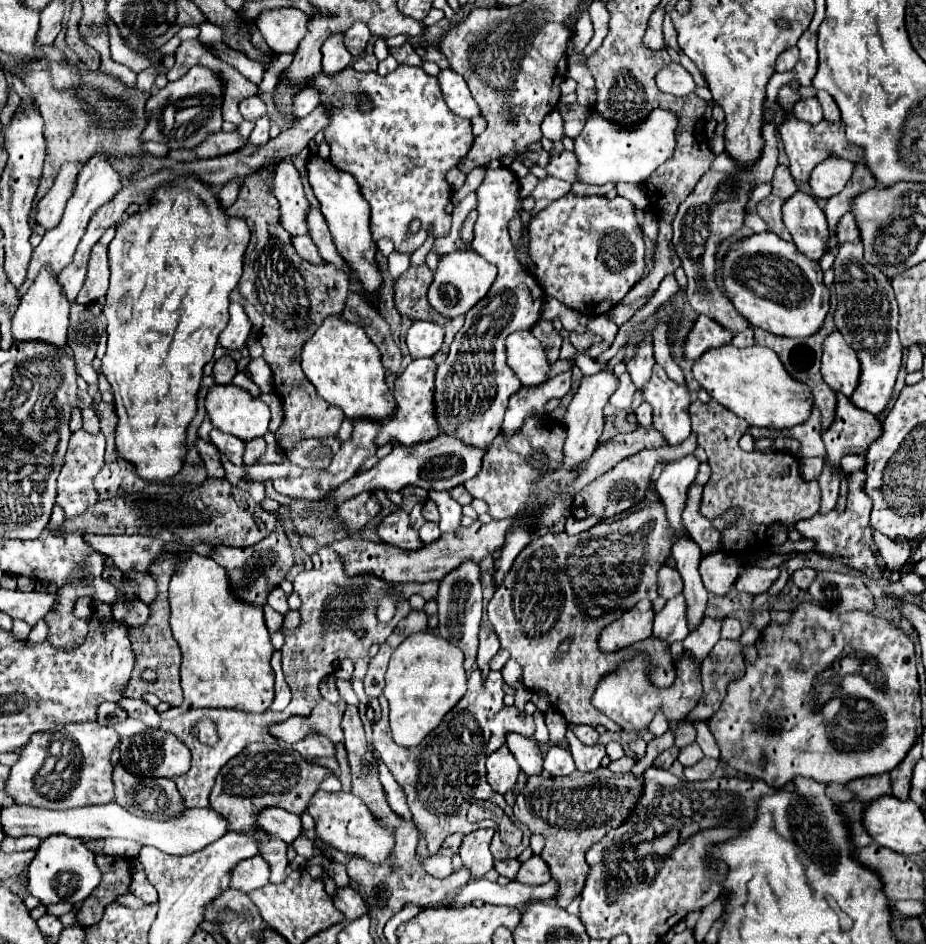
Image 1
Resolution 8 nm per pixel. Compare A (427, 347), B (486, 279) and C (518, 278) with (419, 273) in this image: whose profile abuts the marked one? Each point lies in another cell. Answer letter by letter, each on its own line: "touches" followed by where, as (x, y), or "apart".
A: touches (436, 323)
B: touches (433, 307)
C: touches (457, 331)

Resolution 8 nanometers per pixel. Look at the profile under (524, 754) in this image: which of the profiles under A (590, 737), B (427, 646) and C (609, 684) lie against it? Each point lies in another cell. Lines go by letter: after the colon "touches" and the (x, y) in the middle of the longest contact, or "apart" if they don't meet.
A: apart
B: apart
C: apart

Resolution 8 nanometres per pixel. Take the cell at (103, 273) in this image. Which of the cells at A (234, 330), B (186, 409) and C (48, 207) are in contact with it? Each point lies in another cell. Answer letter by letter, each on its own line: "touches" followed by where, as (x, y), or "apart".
A: apart
B: touches (109, 270)
C: apart

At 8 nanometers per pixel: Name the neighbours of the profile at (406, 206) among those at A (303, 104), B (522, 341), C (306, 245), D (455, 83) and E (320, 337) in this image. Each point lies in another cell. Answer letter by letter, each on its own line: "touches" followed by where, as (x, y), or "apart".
A: touches (316, 89)
B: apart
C: apart
D: touches (446, 104)
E: apart

